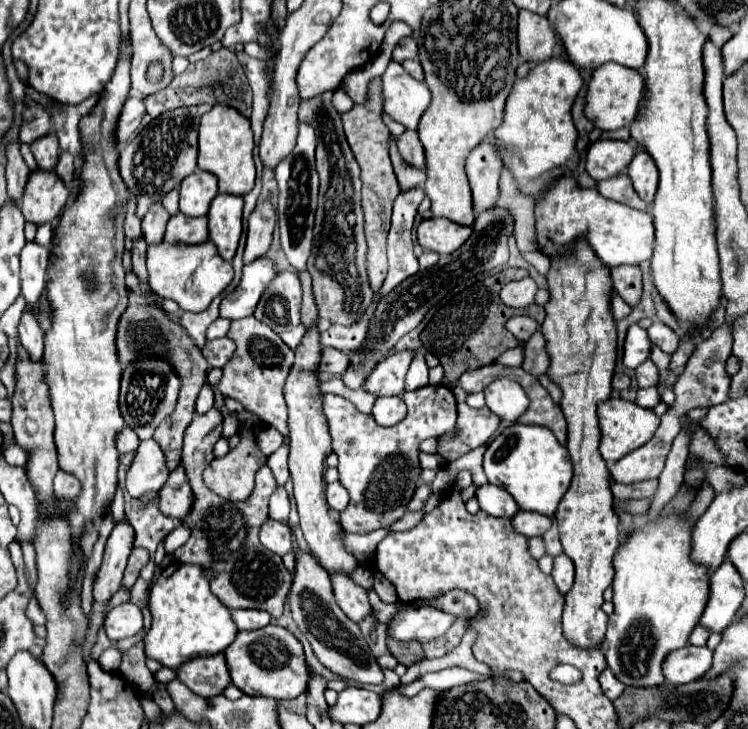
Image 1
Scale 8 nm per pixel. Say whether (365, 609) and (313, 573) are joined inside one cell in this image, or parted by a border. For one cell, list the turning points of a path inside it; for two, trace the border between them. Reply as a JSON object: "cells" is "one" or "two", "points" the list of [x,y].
{"cells":"two","points":[[331,576],[333,592],[335,593],[339,608],[353,622],[359,625]]}

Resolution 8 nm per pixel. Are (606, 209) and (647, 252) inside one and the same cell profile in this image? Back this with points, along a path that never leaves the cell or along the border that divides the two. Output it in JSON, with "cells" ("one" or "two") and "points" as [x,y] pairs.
{"cells":"one","points":[[621,227]]}

